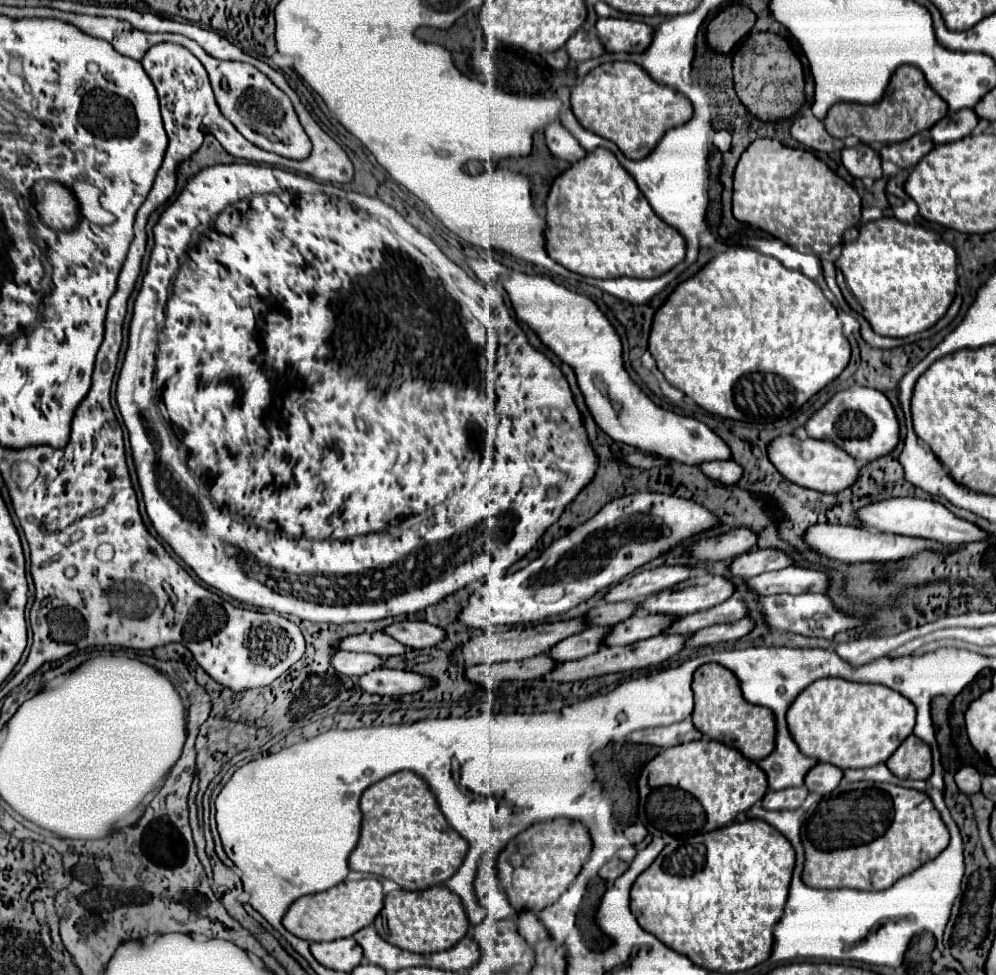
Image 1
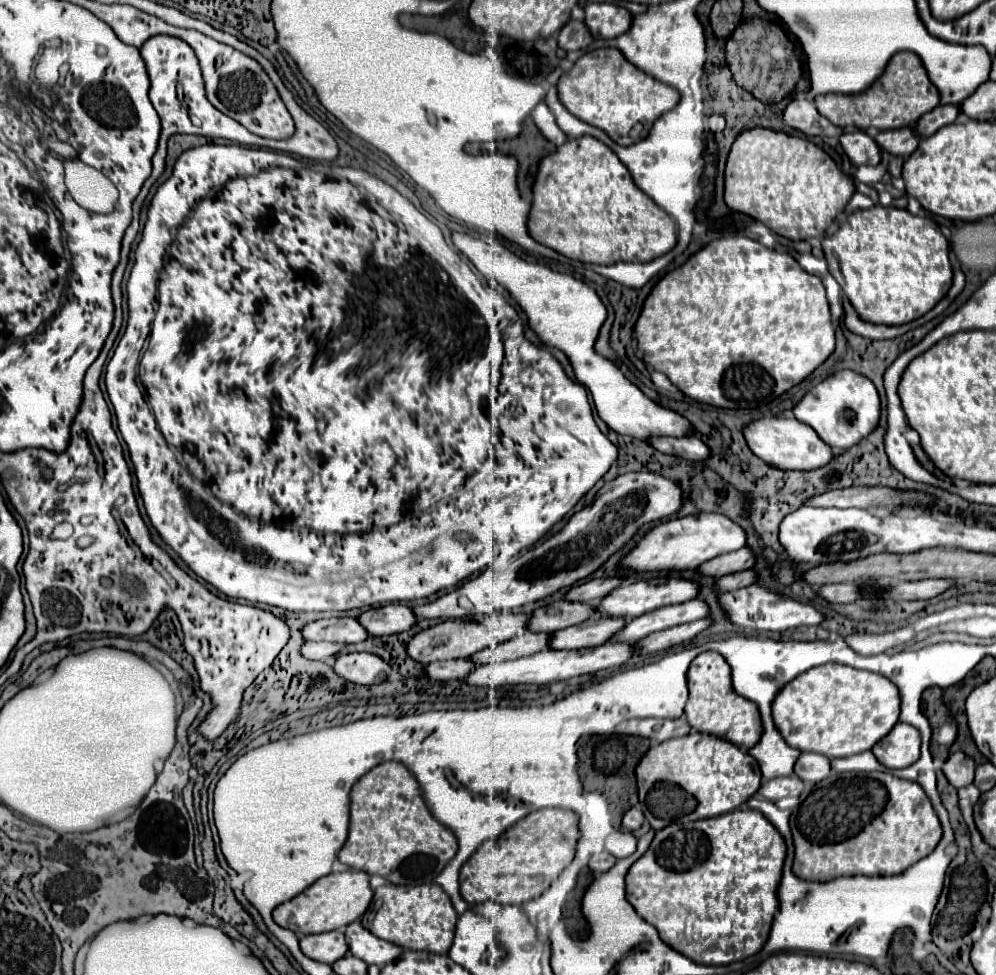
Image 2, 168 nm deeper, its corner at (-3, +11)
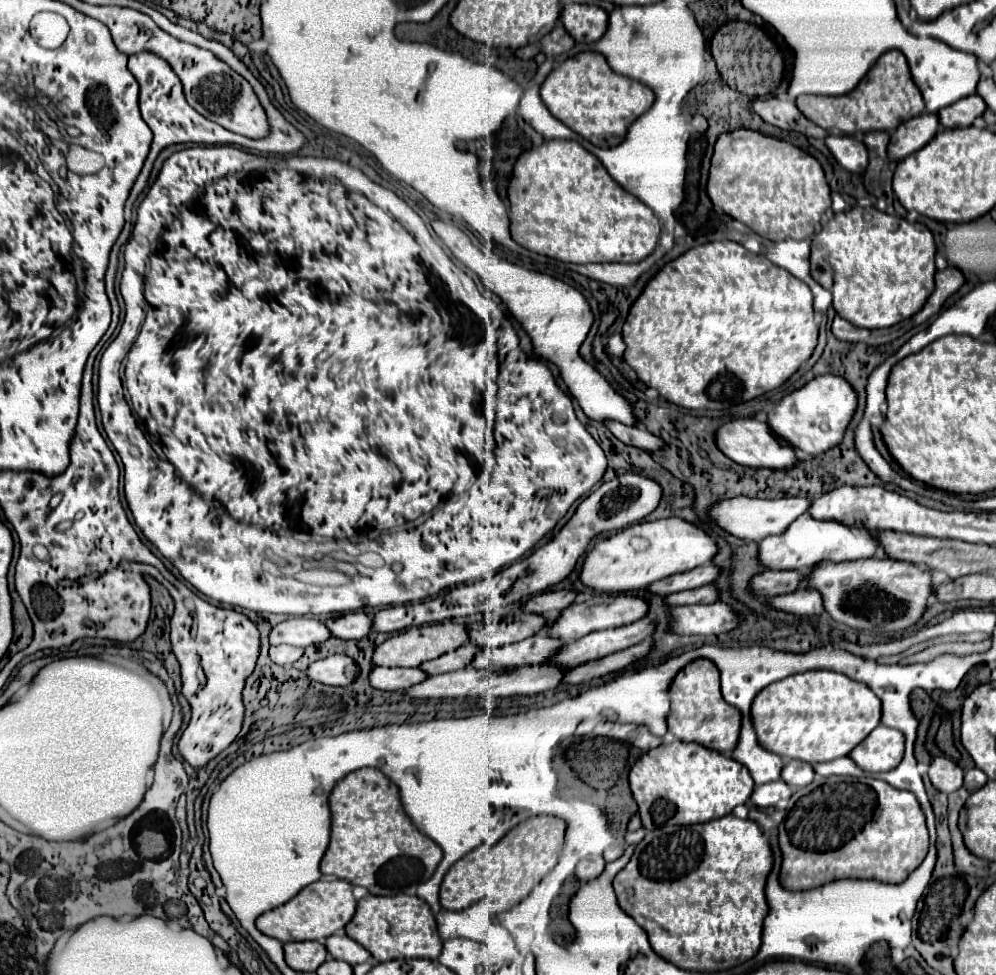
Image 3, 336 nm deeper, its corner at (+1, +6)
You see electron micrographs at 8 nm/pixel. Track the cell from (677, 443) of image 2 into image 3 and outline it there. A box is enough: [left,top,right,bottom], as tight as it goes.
[604,421,662,451]

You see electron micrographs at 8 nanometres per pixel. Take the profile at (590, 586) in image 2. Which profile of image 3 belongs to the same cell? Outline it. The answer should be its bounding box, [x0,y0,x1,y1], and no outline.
[522,589,576,619]

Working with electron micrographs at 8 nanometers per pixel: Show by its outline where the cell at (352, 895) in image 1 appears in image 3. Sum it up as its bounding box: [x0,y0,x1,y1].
[256,879,356,943]

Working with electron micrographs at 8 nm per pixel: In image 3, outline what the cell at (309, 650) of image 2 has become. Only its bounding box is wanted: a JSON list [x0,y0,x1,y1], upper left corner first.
[268,645,302,665]

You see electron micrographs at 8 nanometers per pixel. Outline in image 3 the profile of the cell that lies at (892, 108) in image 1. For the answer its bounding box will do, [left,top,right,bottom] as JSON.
[796,49,924,135]

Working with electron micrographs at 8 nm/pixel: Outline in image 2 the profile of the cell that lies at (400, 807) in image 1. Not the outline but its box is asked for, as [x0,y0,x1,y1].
[338,762,458,884]

